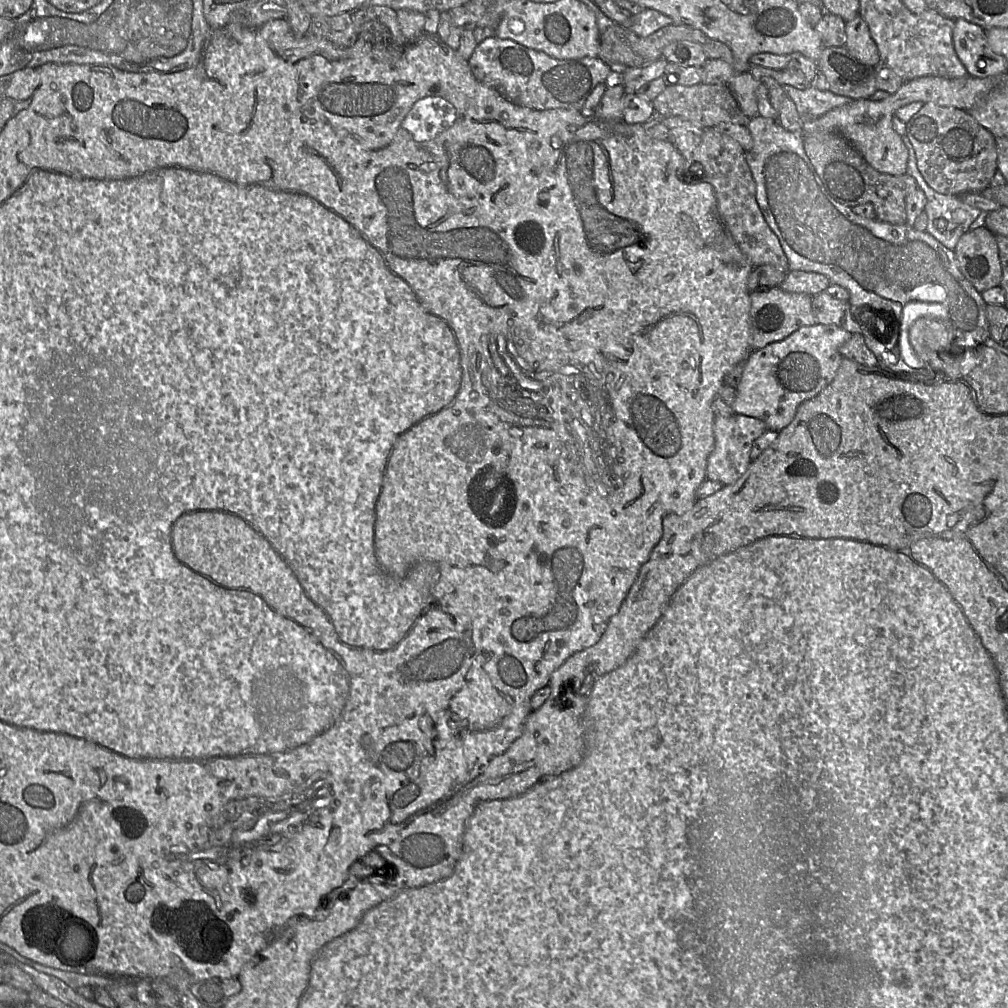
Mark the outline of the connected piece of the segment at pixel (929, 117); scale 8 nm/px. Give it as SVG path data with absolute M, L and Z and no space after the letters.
M926 102L907 122L906 133L915 151L918 170L936 192L947 195L982 193L990 186L998 170L995 137L969 112Z

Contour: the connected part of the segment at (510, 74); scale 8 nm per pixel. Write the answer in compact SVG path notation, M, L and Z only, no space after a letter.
M489 37L479 43L468 60L480 83L496 90L513 104L534 110L563 108L581 110L599 83L606 83L610 67L599 58L558 60L513 40Z

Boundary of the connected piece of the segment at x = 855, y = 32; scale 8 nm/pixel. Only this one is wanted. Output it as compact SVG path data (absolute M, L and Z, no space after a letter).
M860 14L846 22L845 32L845 46L854 57L873 67L880 63L878 46L871 37L869 27Z

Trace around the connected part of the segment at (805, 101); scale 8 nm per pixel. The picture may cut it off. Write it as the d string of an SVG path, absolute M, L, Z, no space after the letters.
M783 85L782 87L786 95L795 103L798 114L803 121L818 118L836 107L853 101L849 97L834 94L829 90L819 90L814 86L805 90L789 85Z

